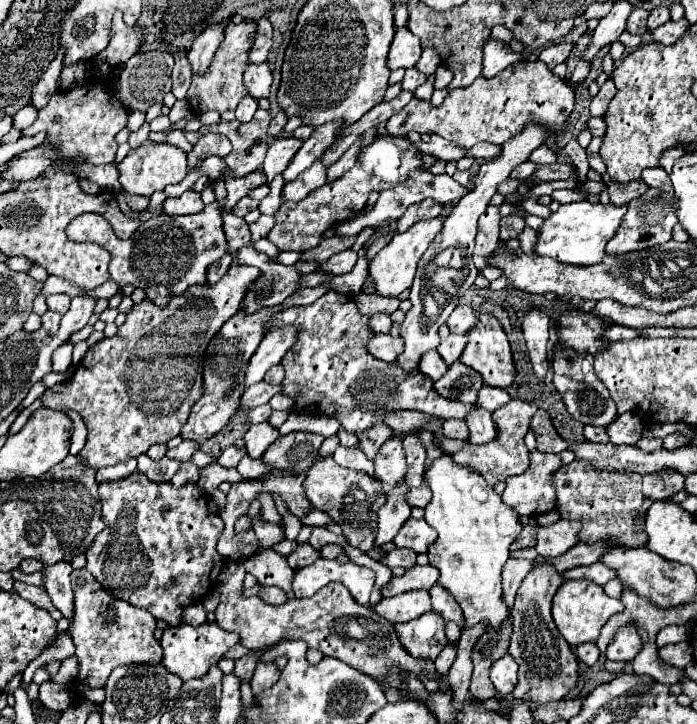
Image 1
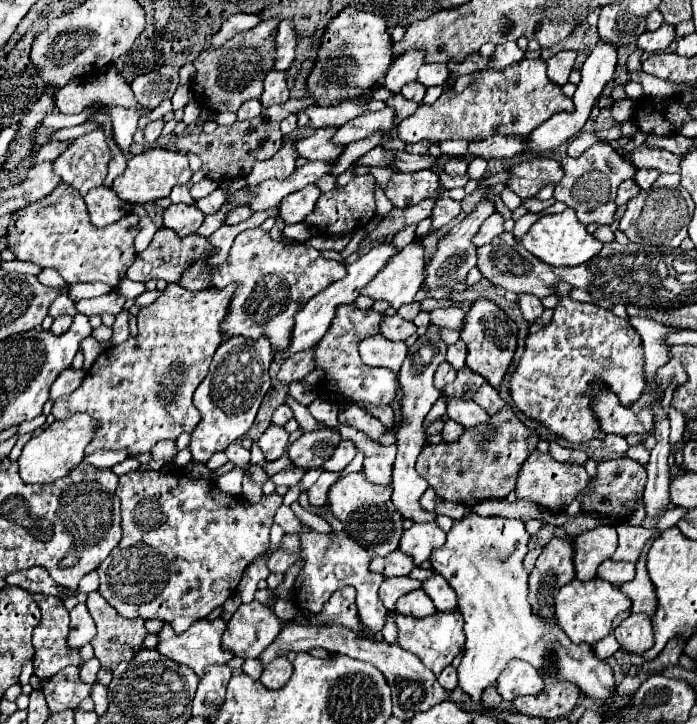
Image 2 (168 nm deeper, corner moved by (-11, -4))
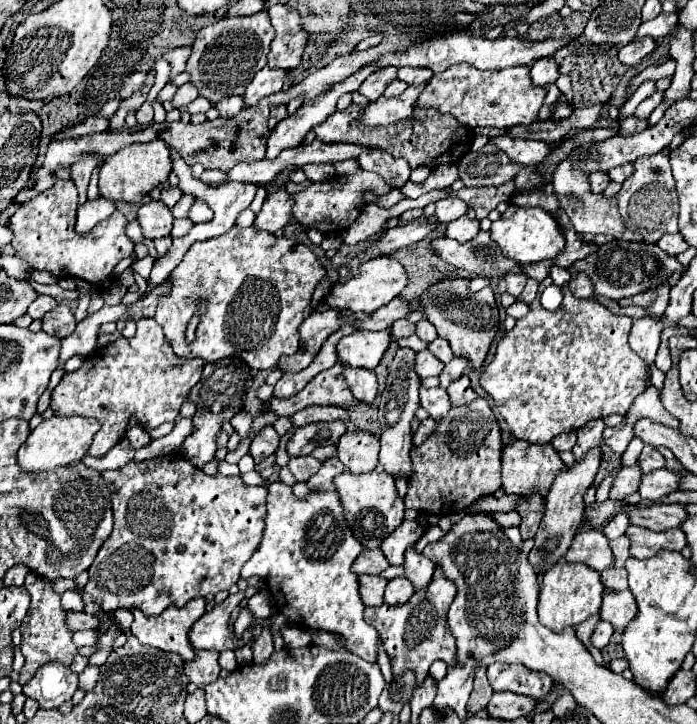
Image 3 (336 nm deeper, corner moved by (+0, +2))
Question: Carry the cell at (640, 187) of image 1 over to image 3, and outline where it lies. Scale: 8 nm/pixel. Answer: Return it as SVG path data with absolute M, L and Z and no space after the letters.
M595 171L589 175L589 181L591 181L591 191L593 193L603 193L607 189L607 185L611 183L609 175L603 173L603 171Z

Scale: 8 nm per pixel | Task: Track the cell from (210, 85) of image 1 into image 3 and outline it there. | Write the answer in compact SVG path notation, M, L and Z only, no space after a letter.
M267 11L249 17L219 19L215 25L203 27L197 33L185 73L189 73L191 83L199 91L199 97L209 99L211 105L217 105L221 99L231 95L243 95L253 75L267 65L271 39L273 27Z

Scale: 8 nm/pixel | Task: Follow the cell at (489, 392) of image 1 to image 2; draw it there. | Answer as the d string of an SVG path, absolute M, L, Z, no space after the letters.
M484 383L480 387L480 391L476 391L476 395L472 397L474 403L478 403L484 411L488 411L488 415L494 415L496 411L500 411L506 403L500 399L498 391L490 385L490 383Z

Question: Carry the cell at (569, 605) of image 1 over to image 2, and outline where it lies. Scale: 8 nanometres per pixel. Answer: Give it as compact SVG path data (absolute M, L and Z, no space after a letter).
M572 579L572 583L560 587L560 591L554 595L554 617L560 629L568 635L572 643L590 643L594 645L598 639L604 639L608 633L612 633L612 621L618 613L624 613L630 607L630 599L616 589L612 583L604 579L592 579L592 581L578 581Z

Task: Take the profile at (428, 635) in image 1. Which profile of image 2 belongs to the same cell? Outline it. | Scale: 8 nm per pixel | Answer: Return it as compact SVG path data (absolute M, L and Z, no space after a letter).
M436 611L424 619L412 619L408 615L394 613L394 621L398 627L398 645L406 651L412 651L428 669L434 671L434 675L440 675L442 669L464 651L464 619L460 611Z

